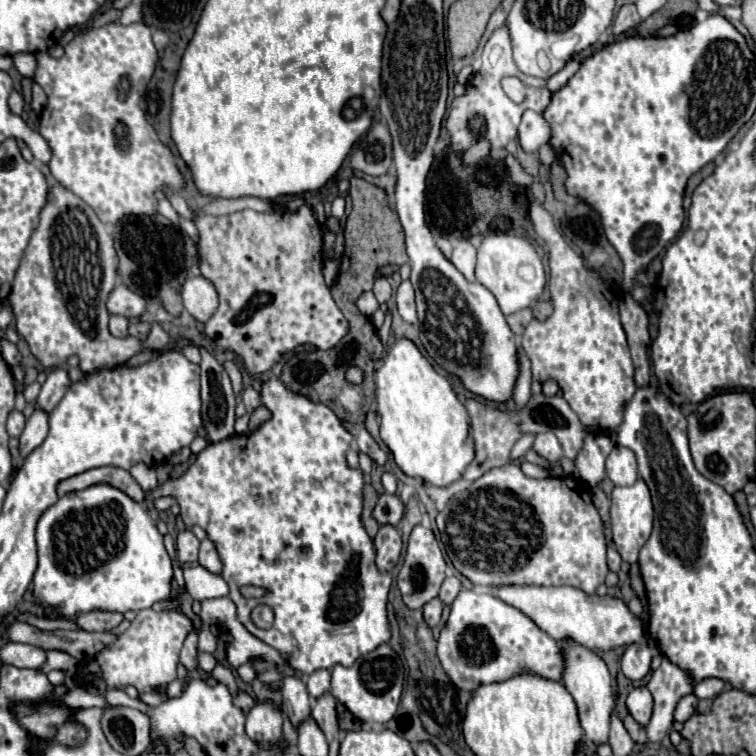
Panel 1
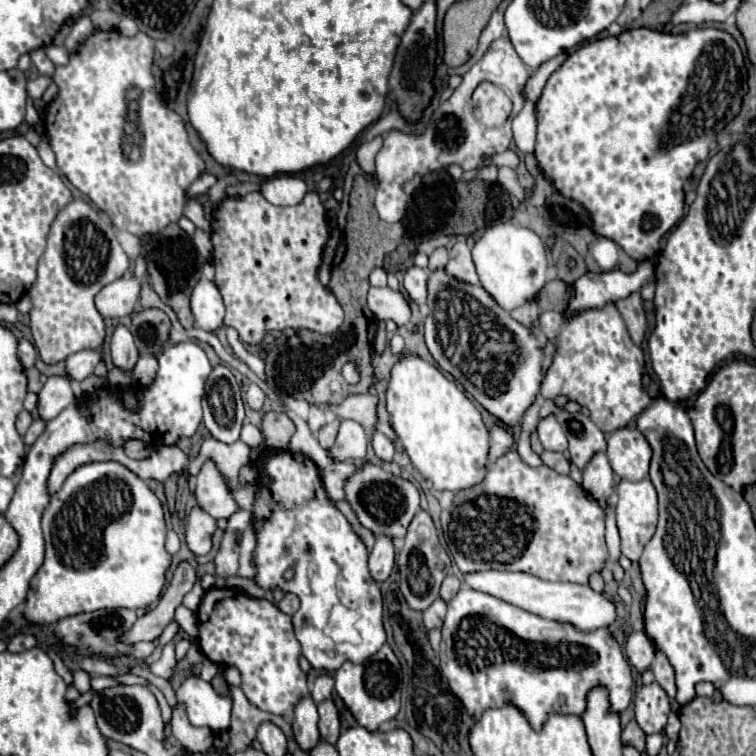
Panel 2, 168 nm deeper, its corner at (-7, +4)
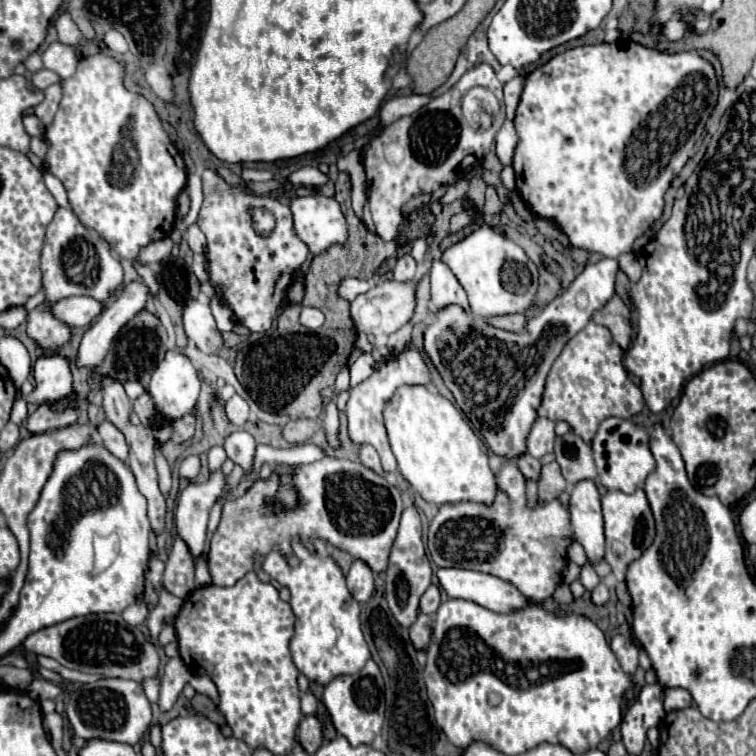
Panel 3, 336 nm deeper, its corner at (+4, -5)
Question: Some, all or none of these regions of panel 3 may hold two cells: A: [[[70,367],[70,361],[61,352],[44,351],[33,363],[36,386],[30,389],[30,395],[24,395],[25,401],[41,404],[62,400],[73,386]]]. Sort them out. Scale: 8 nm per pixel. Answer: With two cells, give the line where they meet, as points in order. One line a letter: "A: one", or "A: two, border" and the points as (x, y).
A: one

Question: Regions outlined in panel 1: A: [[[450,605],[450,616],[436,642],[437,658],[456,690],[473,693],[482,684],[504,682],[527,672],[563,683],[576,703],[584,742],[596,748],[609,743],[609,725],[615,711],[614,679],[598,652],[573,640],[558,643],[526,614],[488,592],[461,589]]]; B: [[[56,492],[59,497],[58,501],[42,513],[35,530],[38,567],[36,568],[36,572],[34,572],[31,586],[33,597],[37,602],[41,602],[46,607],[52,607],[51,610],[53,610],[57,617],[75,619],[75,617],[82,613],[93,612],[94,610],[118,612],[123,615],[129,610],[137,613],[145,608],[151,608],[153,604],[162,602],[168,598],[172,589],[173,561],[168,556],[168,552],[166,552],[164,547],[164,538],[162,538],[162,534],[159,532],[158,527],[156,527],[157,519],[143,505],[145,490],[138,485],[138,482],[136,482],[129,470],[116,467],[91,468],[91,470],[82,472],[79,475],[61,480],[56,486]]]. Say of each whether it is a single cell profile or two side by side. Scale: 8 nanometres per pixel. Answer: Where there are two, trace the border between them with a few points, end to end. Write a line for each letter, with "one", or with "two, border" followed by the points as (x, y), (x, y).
A: two, border (561, 643), (560, 647), (564, 656), (563, 682)
B: two, border (59, 497), (68, 491), (82, 490), (94, 483), (104, 482), (118, 487), (142, 503)

